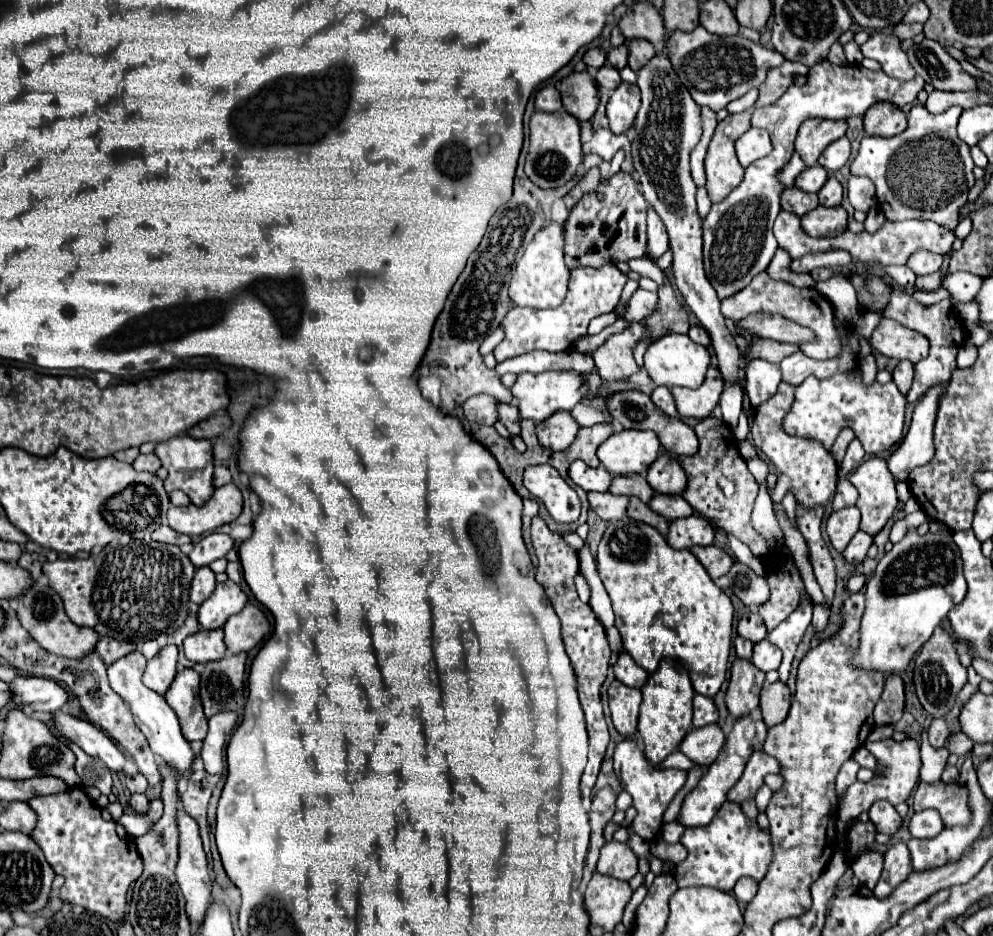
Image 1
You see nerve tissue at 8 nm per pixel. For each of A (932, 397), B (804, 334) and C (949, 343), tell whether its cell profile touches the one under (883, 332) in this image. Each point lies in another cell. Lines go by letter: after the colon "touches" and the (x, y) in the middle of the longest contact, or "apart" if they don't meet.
A: apart
B: apart
C: touches (916, 331)

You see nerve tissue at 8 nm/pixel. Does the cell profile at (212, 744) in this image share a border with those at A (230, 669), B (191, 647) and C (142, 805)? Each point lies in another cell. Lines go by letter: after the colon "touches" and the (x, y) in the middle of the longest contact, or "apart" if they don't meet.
A: touches (225, 711)
B: apart
C: apart

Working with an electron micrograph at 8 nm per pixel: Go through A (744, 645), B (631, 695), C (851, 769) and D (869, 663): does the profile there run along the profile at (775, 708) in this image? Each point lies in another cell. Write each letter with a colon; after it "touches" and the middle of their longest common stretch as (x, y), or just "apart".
A: apart
B: apart
C: apart
D: apart

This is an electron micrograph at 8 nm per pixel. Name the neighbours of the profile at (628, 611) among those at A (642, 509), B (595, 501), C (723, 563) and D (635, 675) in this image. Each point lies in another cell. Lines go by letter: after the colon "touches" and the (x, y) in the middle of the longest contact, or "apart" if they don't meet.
A: touches (647, 524)
B: touches (616, 521)
C: touches (701, 564)
D: touches (636, 662)

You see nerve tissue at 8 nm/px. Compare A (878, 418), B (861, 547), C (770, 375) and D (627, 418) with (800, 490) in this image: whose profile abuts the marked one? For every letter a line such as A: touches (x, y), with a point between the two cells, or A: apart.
A: touches (797, 435)
B: apart
C: touches (769, 397)
D: apart

